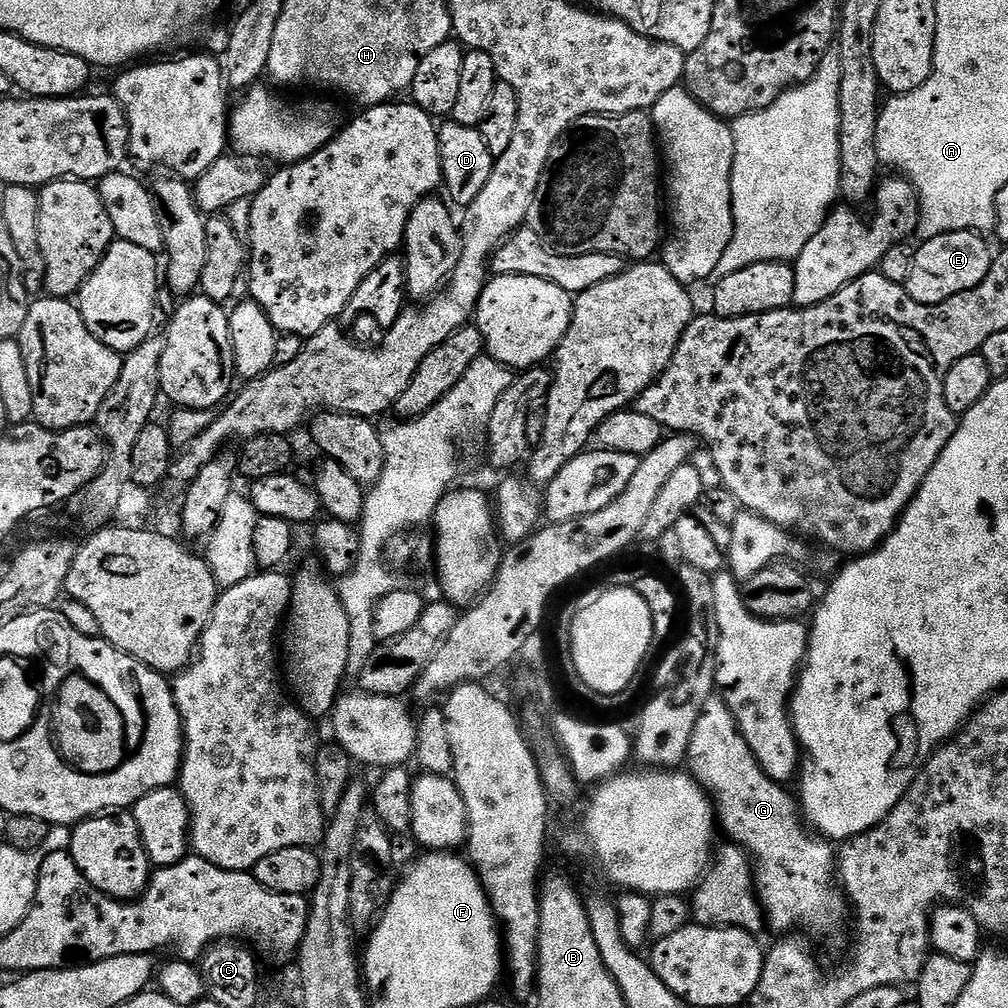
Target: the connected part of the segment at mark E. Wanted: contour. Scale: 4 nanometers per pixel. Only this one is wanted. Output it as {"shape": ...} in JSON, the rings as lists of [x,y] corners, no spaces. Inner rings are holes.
{"shape":[[[951,232],[938,234],[934,238],[923,241],[916,249],[914,266],[906,285],[910,298],[914,298],[914,302],[923,304],[941,304],[946,302],[946,298],[954,298],[954,294],[974,290],[974,286],[978,286],[978,282],[986,278],[994,259],[994,252],[988,249],[988,244],[984,240],[987,239],[979,232]]]}

